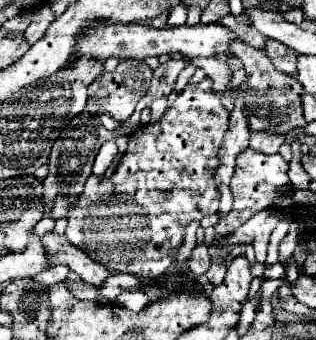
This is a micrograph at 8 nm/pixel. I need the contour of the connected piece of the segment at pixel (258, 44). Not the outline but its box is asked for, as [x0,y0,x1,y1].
[233,25,267,49]

